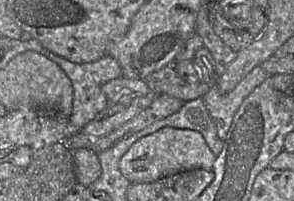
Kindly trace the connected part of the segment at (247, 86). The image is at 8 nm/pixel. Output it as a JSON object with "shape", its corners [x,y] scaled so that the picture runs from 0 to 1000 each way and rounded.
{"shape":[[[878,323],[769,468],[745,448],[738,413],[714,423],[690,498],[731,612],[738,672],[755,701],[765,697],[796,572],[830,493],[912,378],[888,323]]]}

